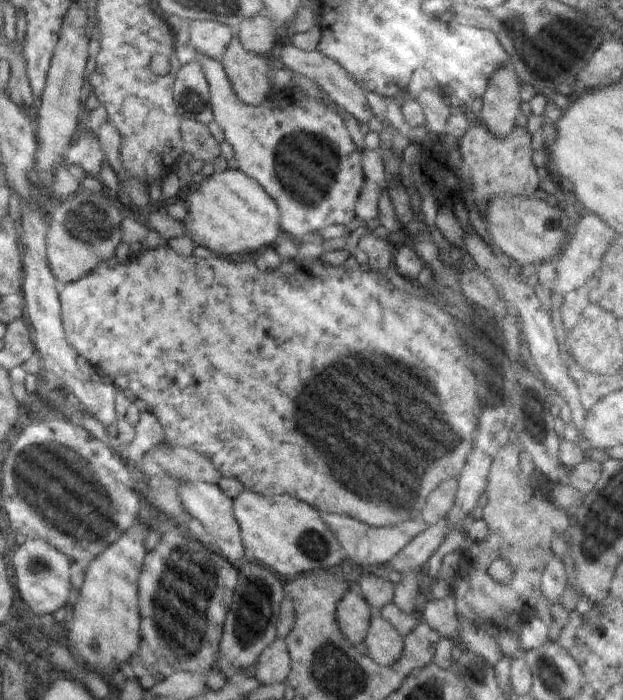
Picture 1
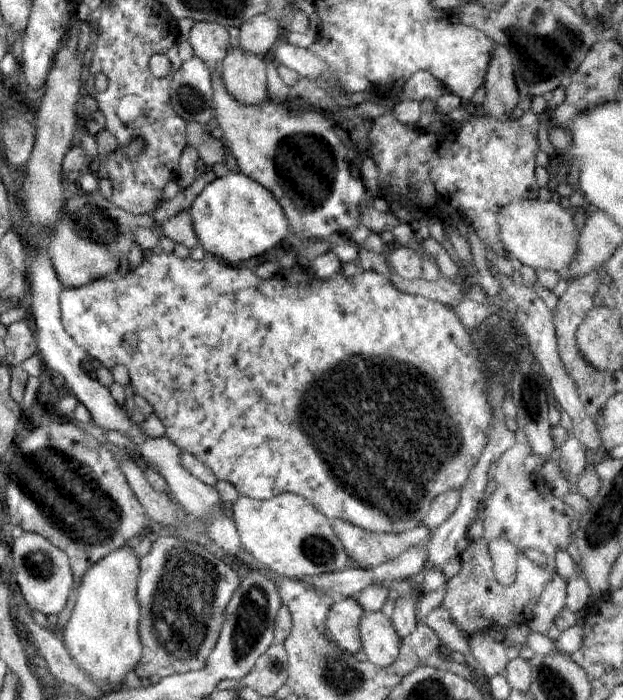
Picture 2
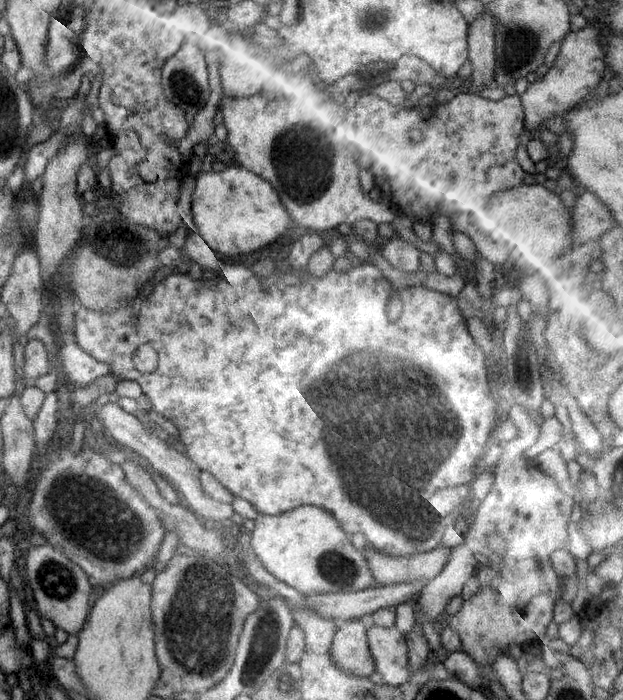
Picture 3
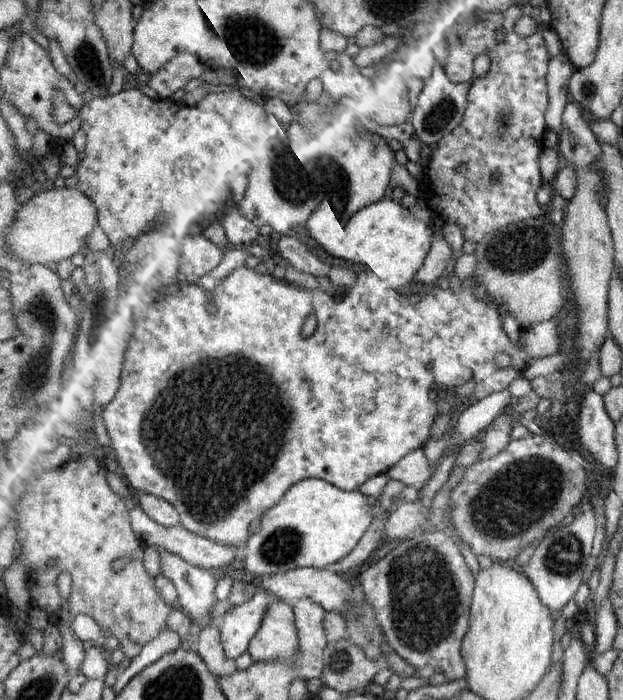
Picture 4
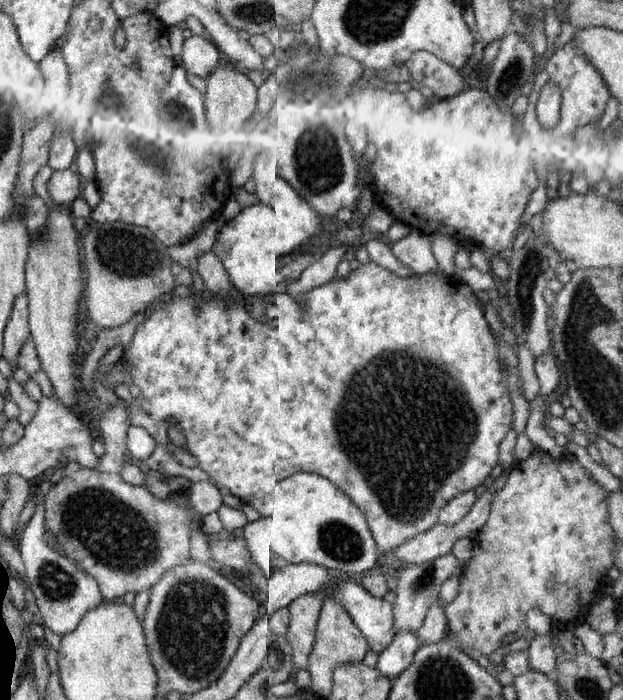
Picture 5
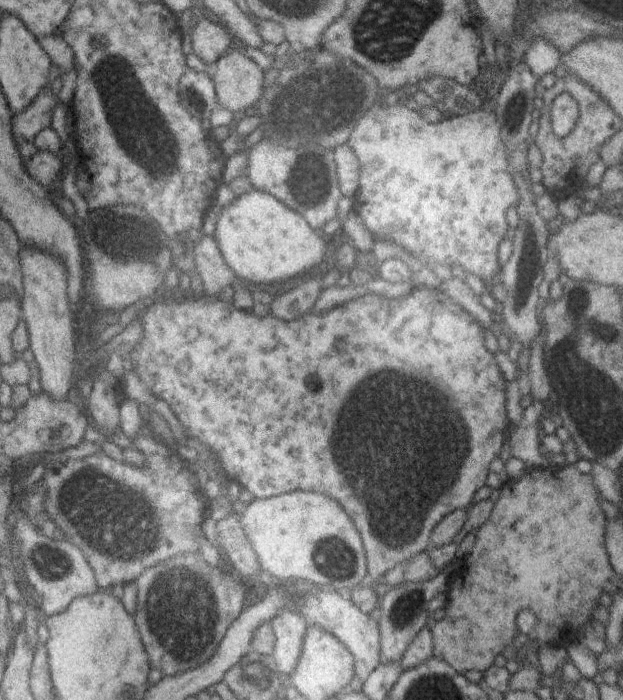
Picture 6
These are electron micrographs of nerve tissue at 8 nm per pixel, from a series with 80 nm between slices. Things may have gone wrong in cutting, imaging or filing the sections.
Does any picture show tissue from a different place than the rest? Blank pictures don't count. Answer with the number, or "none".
none

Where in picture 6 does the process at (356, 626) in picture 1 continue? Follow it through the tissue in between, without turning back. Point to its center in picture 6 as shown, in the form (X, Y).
(326, 667)

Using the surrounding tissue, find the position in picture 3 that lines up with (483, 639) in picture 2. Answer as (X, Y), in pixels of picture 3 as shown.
(499, 656)

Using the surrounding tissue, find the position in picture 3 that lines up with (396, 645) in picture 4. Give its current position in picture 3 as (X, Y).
(226, 670)

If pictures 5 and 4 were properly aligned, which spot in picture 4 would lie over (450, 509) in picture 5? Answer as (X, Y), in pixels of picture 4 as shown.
(166, 516)

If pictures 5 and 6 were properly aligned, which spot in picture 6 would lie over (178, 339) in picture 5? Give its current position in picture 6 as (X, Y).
(169, 320)

